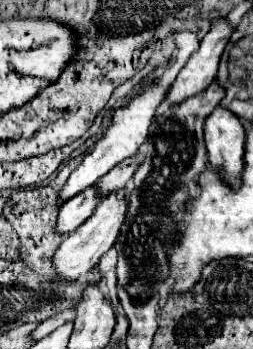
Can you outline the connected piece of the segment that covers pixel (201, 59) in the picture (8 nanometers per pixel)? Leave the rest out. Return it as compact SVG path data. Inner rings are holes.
M224 16L216 18L212 22L210 32L200 42L200 48L190 56L188 64L180 70L174 84L170 86L166 102L178 104L178 102L206 90L206 86L214 80L214 76L218 72L220 56L222 56L226 44L230 42L232 32L234 32L234 28L230 26L230 22Z

